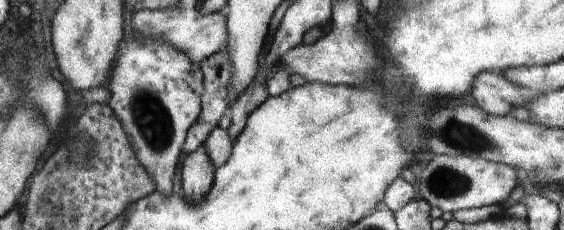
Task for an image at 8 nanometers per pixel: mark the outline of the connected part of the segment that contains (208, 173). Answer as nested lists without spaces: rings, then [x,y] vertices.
[[[204,145],[196,148],[194,152],[186,153],[182,164],[184,198],[193,203],[202,202],[214,184],[215,172],[214,166],[208,158],[208,152],[204,150]]]

